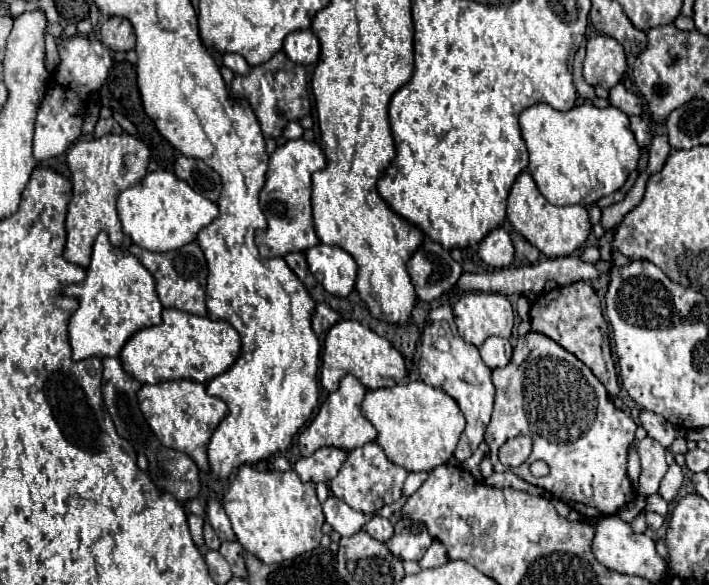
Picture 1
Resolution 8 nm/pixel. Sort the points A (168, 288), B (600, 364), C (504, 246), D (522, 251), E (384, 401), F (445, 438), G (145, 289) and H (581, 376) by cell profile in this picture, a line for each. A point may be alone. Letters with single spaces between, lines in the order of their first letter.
A
B
C
D
E F
G
H

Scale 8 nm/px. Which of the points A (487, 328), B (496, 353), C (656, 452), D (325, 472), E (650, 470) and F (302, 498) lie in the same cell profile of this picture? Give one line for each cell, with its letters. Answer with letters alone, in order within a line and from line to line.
A
B
C E
D
F

